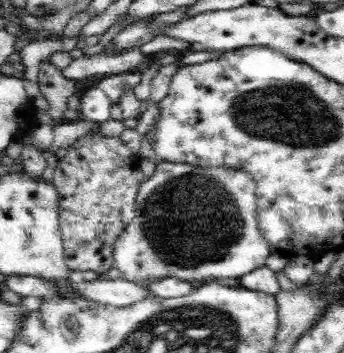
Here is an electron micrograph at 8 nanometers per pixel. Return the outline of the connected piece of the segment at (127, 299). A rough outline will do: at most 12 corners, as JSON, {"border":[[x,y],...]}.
{"border":[[123,278],[71,281],[83,298],[115,308],[152,295]]}

